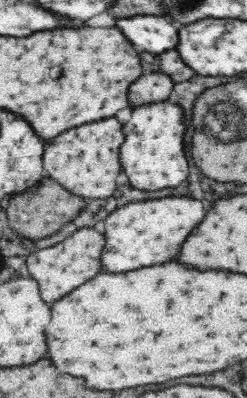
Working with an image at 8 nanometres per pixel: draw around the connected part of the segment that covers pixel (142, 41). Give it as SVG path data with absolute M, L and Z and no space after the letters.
M126 16L114 22L138 52L148 50L158 54L178 44L178 30L160 16Z

